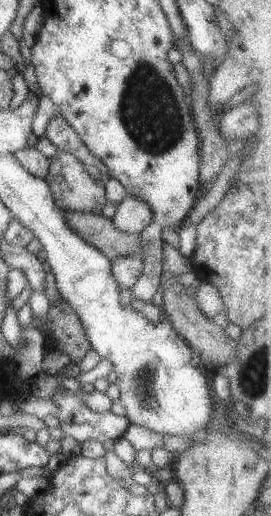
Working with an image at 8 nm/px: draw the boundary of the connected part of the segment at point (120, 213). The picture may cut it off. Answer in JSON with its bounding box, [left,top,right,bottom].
[111,193,153,235]

